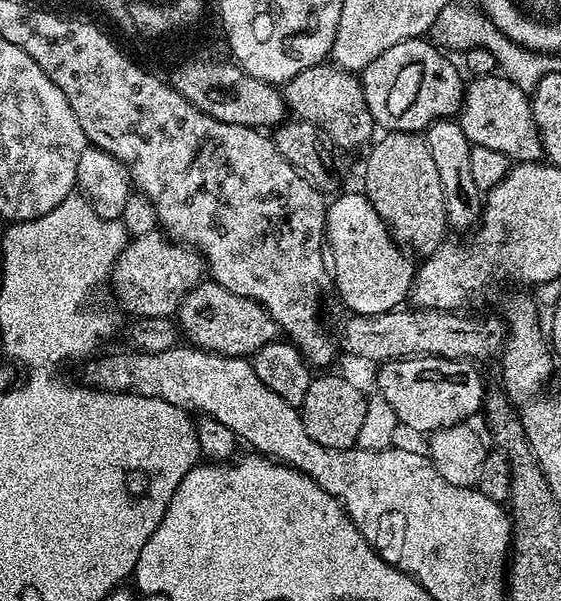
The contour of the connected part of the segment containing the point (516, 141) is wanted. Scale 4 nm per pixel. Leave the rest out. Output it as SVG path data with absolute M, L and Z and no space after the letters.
M501 74L474 77L464 87L463 107L457 117L465 138L477 146L489 146L489 150L501 150L513 162L533 164L544 159L543 143L533 118L531 97L511 84Z

